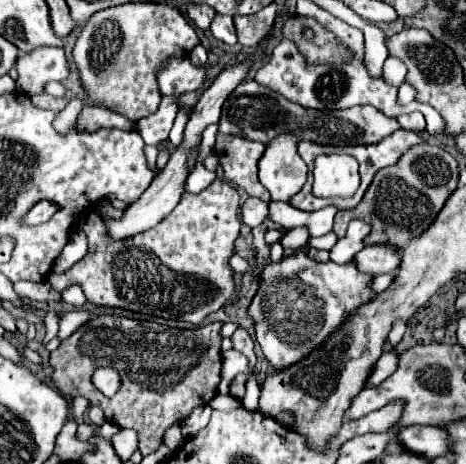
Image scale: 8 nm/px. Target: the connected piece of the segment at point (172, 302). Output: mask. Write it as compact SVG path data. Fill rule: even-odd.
M215 179L201 193L185 193L177 207L153 229L137 233L135 237L115 241L109 237L103 221L93 212L83 213L79 228L88 238L88 251L67 273L47 275L47 281L55 291L63 291L73 283L83 287L85 297L93 305L123 307L131 311L143 311L163 319L179 319L199 325L209 313L221 309L235 291L235 271L229 267L229 259L235 255L235 239L239 237L239 193L229 183Z

